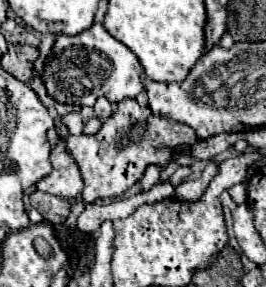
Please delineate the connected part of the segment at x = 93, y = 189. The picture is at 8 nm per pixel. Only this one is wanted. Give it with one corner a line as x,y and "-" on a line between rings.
124,99
118,103
112,117
104,121
94,135
70,135
64,139
70,155
78,163
84,179
84,203
94,203
96,199
116,199
122,197
146,171
146,167
166,167
178,153
178,147
192,147
198,137
192,127
170,123
168,119
154,115
150,107
142,107
136,99

